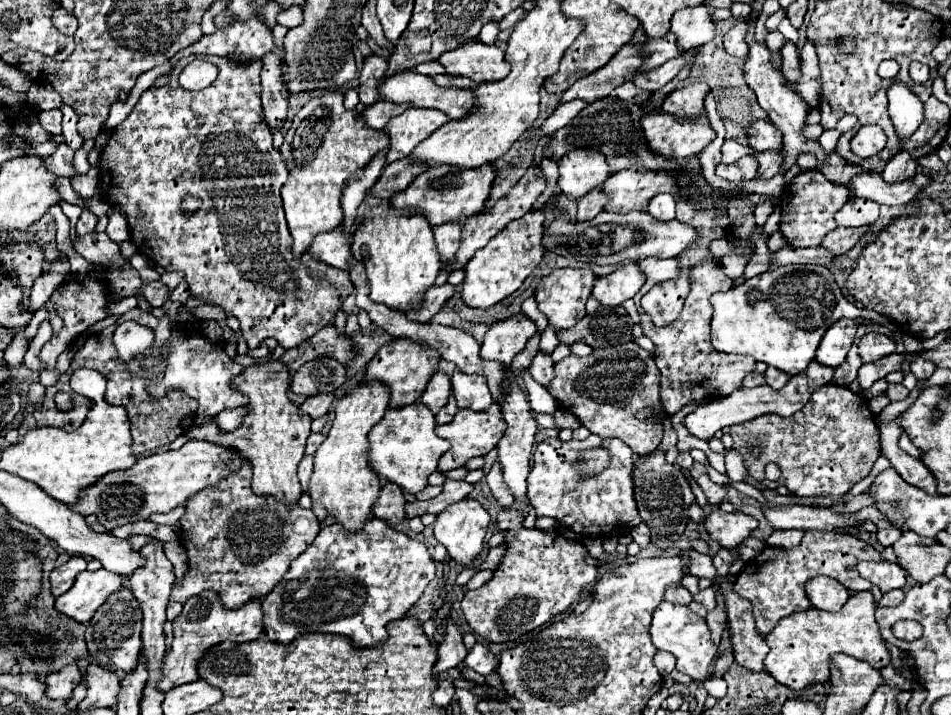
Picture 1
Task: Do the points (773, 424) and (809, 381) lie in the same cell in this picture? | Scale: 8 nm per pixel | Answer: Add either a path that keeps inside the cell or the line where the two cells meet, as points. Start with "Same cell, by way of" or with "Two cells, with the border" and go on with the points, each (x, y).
Two cells, with the border (755, 419), (758, 416), (768, 414), (775, 414), (784, 418), (790, 417), (806, 406), (811, 395), (816, 390), (819, 390), (819, 387), (829, 384)

